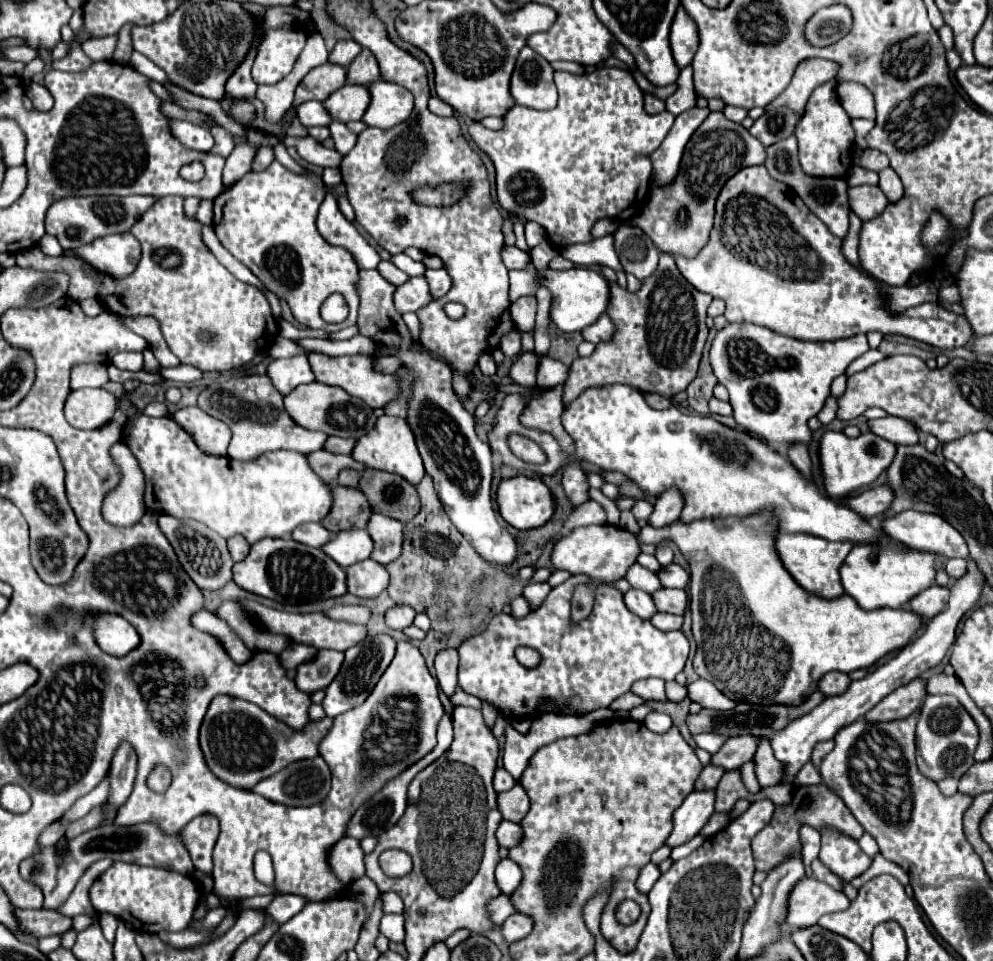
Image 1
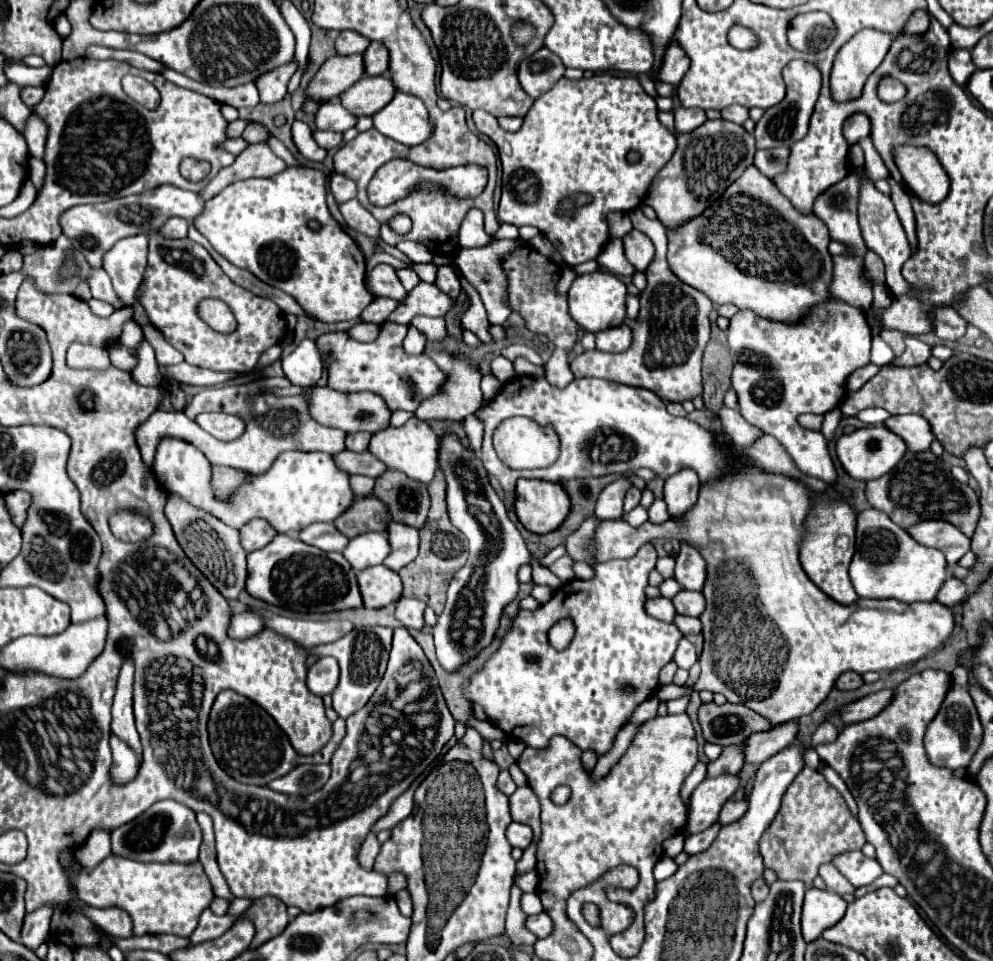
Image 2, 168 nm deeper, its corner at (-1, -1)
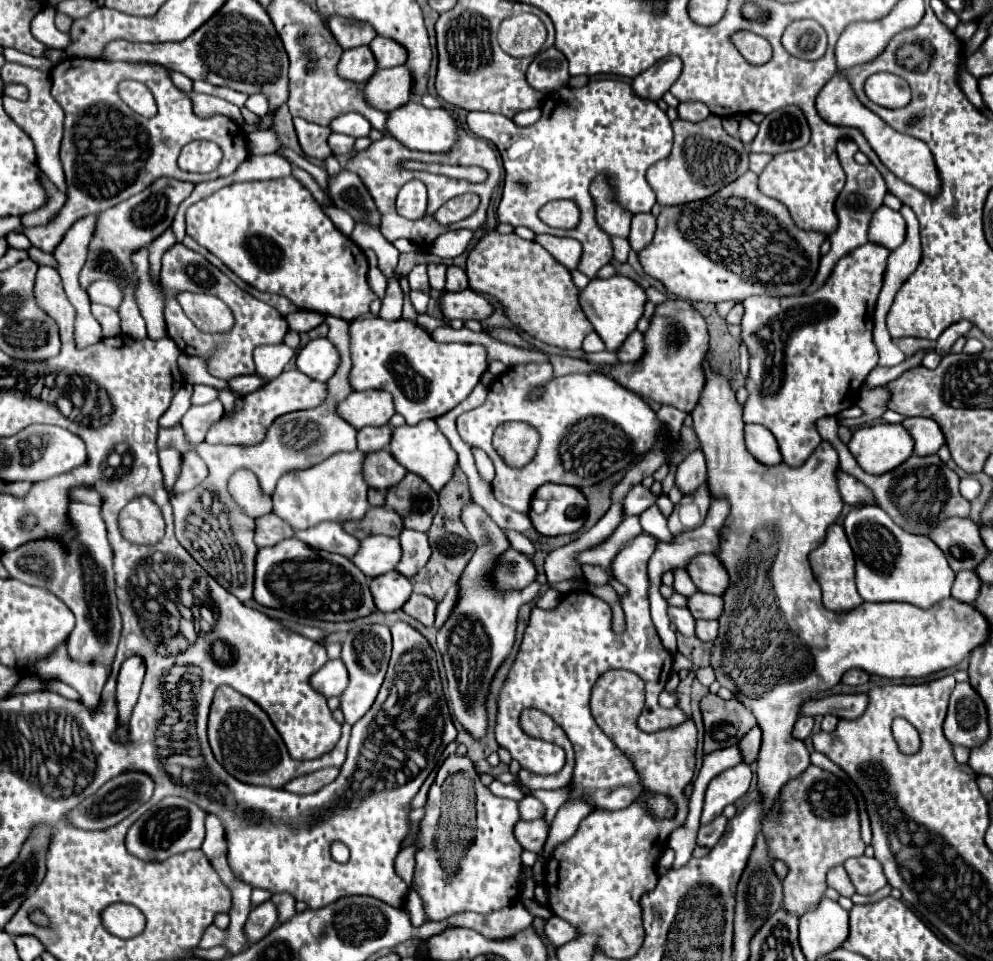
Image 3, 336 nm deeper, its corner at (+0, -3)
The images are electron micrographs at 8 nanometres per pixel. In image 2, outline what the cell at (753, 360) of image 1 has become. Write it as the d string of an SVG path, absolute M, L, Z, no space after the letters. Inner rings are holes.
M841 299L819 305L799 325L765 321L755 313L737 313L729 321L727 341L733 359L731 387L737 393L743 419L773 435L793 457L799 471L833 483L835 467L823 433L803 429L797 417L801 413L823 415L835 409L845 397L847 375L869 363L871 329L865 313Z

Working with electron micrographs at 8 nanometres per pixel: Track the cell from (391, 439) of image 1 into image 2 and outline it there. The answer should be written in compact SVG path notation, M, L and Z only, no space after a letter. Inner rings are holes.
M411 417L401 427L387 427L383 431L377 431L371 437L369 451L379 461L383 461L389 469L403 471L407 477L411 477L415 481L429 483L437 471L437 445L439 445L439 437L431 431L431 427L425 421Z

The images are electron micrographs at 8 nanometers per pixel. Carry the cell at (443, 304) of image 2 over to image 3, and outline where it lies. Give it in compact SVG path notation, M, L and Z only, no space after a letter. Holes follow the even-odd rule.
M472 289L458 293L444 293L444 297L440 299L440 307L446 319L460 319L460 321L466 319L484 321L494 313L494 305Z

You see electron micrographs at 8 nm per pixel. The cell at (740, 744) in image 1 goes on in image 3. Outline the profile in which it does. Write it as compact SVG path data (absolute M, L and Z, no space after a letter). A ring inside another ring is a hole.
M798 717L794 727L796 739L806 739L812 733L812 727L814 727L814 717Z

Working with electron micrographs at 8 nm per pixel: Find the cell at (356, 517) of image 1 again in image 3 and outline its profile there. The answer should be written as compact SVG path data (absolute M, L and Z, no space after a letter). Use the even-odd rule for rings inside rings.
M370 507L368 515L360 523L344 523L344 529L358 539L364 539L368 535L398 537L404 529L404 523L396 511L390 511L386 507Z

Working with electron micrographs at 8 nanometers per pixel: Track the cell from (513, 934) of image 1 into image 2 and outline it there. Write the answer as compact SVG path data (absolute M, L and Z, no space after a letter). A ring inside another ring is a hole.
M539 913L539 915L531 915L525 921L525 927L535 935L535 937L547 937L553 929L553 923L549 919L547 913Z

